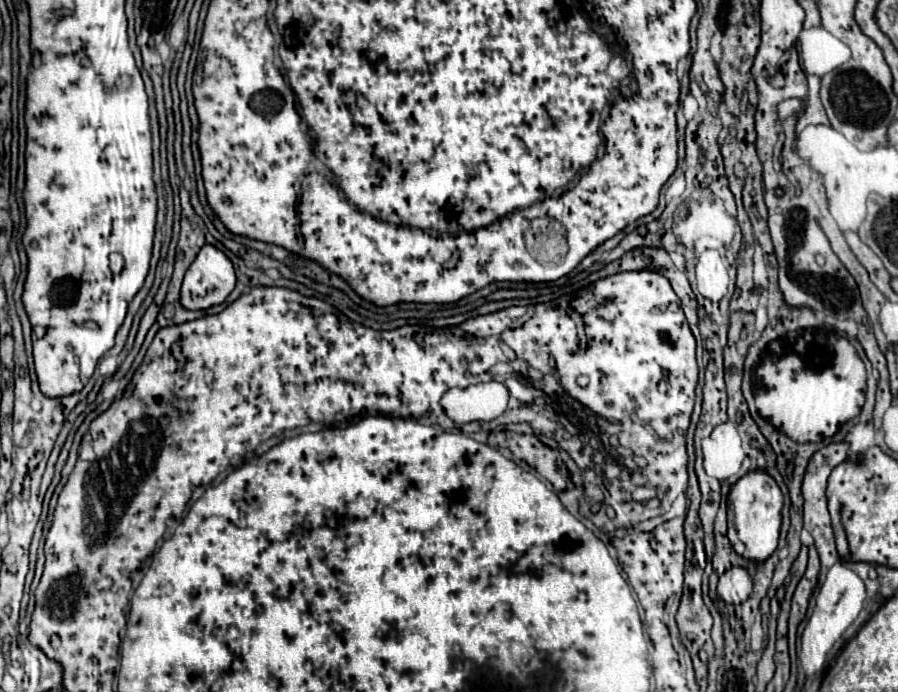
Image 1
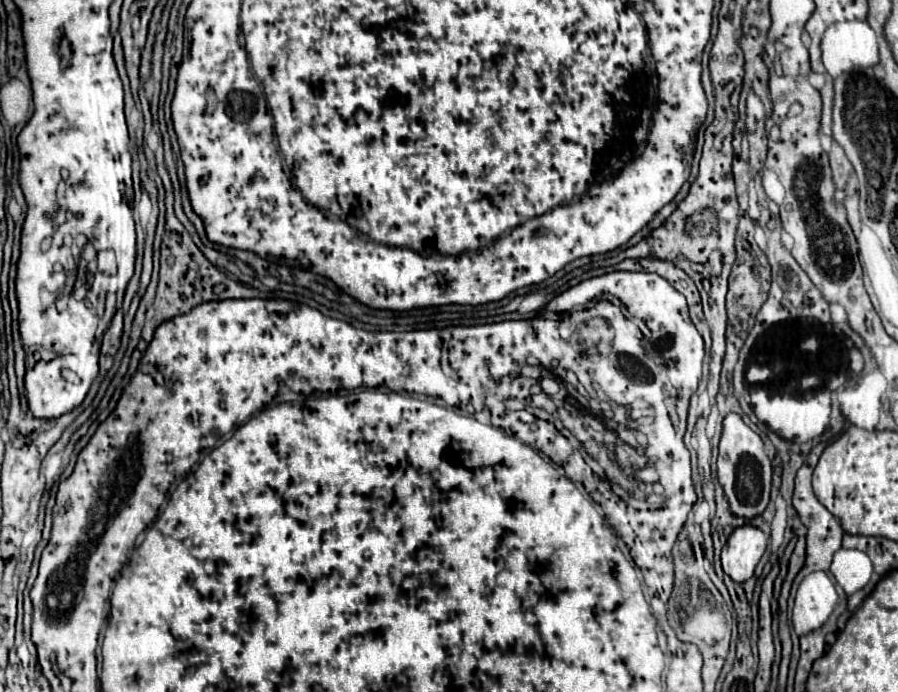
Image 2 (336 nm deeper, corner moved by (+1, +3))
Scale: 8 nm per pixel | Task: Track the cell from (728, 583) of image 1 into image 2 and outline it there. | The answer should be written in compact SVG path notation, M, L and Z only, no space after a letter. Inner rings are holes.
M743 525L735 529L721 551L721 563L725 575L729 575L735 583L749 581L761 555L765 553L765 547L767 537L757 527Z

